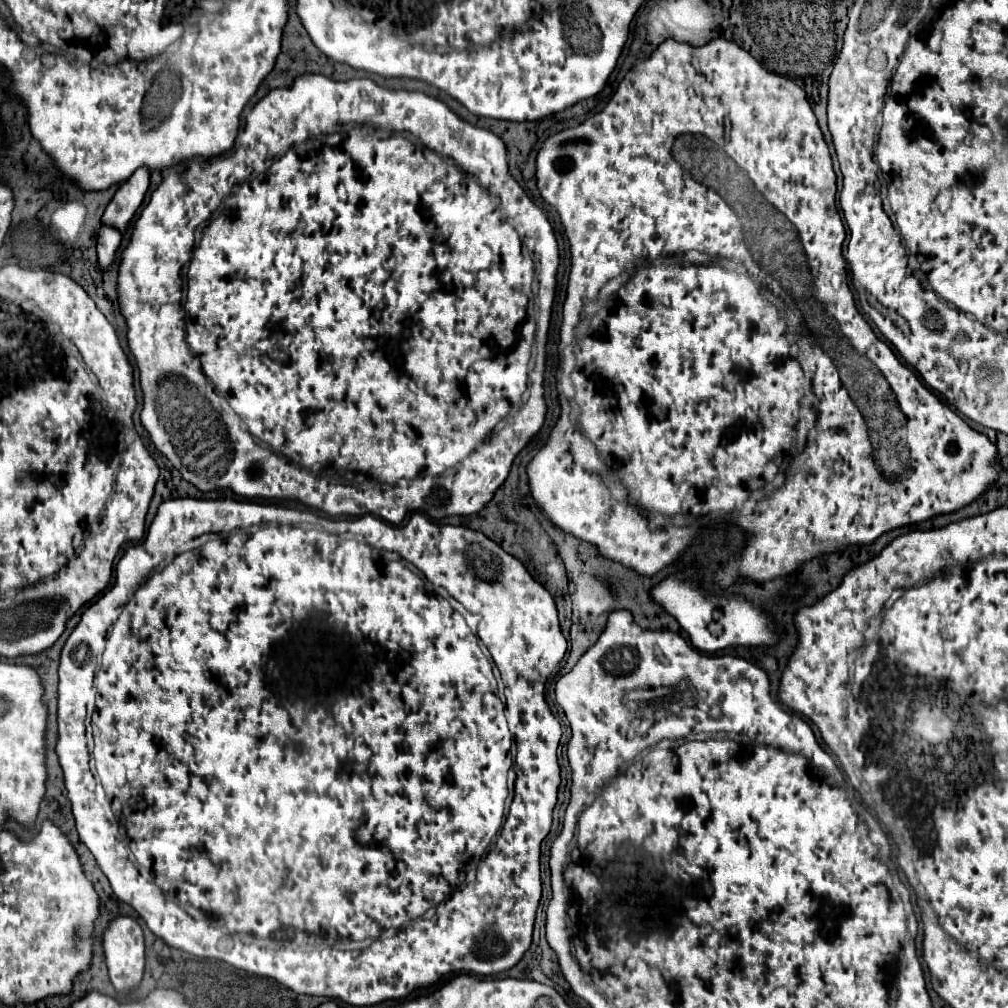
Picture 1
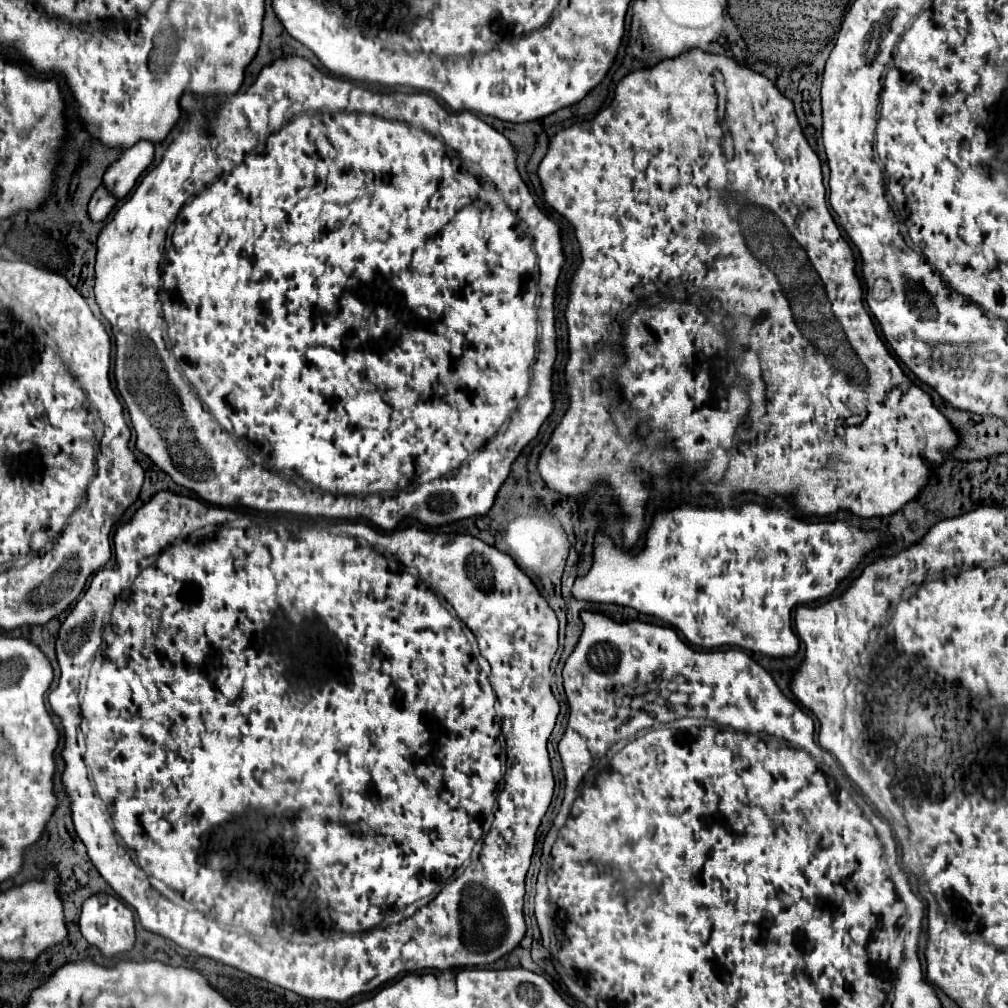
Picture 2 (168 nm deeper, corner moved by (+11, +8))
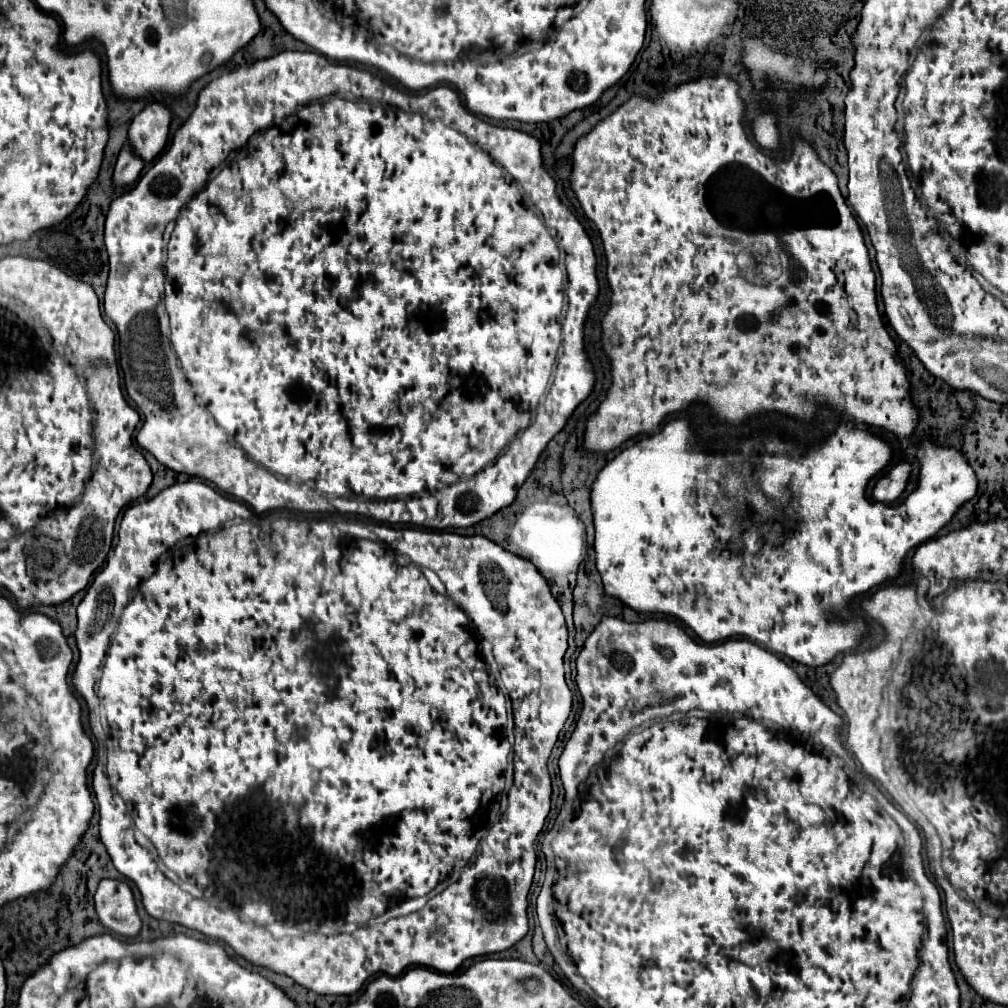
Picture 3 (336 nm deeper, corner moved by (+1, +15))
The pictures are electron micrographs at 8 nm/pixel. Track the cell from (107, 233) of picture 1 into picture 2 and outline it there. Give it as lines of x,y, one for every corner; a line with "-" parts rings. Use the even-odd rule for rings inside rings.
100,185
100,187
94,191
94,195
92,195
90,203
88,203
88,215
90,215
90,219
96,221
96,223
98,223
98,221
104,221
106,215
110,213
110,209
112,209
114,205
116,205
116,197
110,195
104,185

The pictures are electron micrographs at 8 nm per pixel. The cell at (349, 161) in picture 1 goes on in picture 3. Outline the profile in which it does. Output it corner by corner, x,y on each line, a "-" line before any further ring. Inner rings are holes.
286,50
286,52
280,52
280,54
276,54
276,56
272,56
272,58
264,58
264,60
258,60
258,62
256,62
256,64
252,64
252,66
246,66
246,68
240,68
240,70
234,70
234,72
230,72
230,74
224,74
224,76
220,76
220,78
216,78
216,80
212,80
212,82
210,82
210,83
209,83
209,84
208,84
208,85
207,85
207,86
206,86
206,88
202,88
202,92
200,92
200,96
198,96
198,102
196,102
196,108
194,108
194,112
192,112
192,114
190,114
190,118
188,118
188,120
186,120
186,122
184,122
184,124
182,124
182,126
180,126
180,128
178,128
178,130
176,130
176,134
174,134
174,138
172,138
172,146
170,146
170,148
168,148
168,152
164,152
164,154
162,154
162,156
160,156
160,158
158,158
158,162
154,162
154,164
152,164
152,168
150,168
150,170
148,170
148,172
146,172
146,174
144,174
144,178
140,178
140,180
138,180
138,184
136,184
136,186
134,186
134,188
132,188
132,190
128,190
128,192
126,192
126,194
122,194
122,196
120,196
120,198
116,198
116,200
114,200
114,202
112,202
112,206
110,206
110,212
108,212
108,216
106,216
106,220
105,220
105,226
104,226
104,244
105,244
105,247
106,247
106,252
108,252
108,260
110,260
110,274
108,274
108,286
106,286
106,290
105,290
105,294
104,294
104,312
106,312
106,316
108,316
108,318
110,318
110,320
112,320
112,322
114,322
114,324
116,324
116,328
118,328
118,336
120,336
120,366
122,366
122,372
124,372
124,378
126,378
126,392
128,392
128,396
130,396
130,398
132,398
132,400
134,400
134,402
136,402
136,406
138,406
138,408
140,408
140,410
142,410
142,412
144,412
144,414
146,414
146,420
144,420
144,426
142,426
142,428
140,428
140,432
138,432
138,436
136,436
136,442
138,442
138,444
140,444
140,446
142,446
142,448
144,448
144,450
148,450
148,452
152,452
152,454
154,454
154,456
156,456
156,460
158,460
158,462
162,462
162,464
164,464
164,466
166,466
166,468
170,468
170,470
176,470
176,472
184,472
184,474
190,474
190,476
198,476
198,478
204,478
204,480
208,480
208,482
212,482
212,484
216,484
216,486
218,486
218,488
220,488
220,490
222,490
222,492
226,492
226,494
230,494
230,496
233,496
233,497
234,497
234,498
238,498
238,500
242,500
242,502
246,502
246,504
248,504
248,506
249,506
249,507
250,507
250,506
252,506
252,510
254,510
254,512
268,512
268,511
270,511
270,510
278,510
278,509
280,509
280,508
283,508
283,509
288,509
288,510
289,510
289,511
294,511
294,512
340,512
340,514
360,514
360,516
366,516
366,518
376,518
376,520
380,520
380,522
386,522
386,524
414,524
414,526
422,526
422,528
434,528
434,530
446,530
446,528
466,528
466,526
472,526
472,524
476,524
476,522
480,522
480,520
484,520
484,518
488,518
488,516
492,516
492,514
494,514
494,512
498,512
498,510
502,510
502,508
506,508
506,506
510,506
510,504
512,504
512,502
514,502
514,498
516,498
516,492
518,492
518,488
520,488
520,486
522,486
522,484
524,484
524,480
526,480
526,476
528,476
528,474
530,474
530,472
532,472
532,468
534,468
534,464
536,464
536,460
538,460
538,456
540,456
540,452
542,452
542,450
544,450
544,448
546,448
546,444
548,444
548,442
550,442
550,440
552,440
552,438
554,438
554,436
556,436
556,434
558,434
558,432
560,432
560,430
562,430
562,428
564,428
564,424
566,424
566,420
568,420
568,416
570,416
570,414
572,414
572,410
574,410
574,408
576,408
576,406
578,406
578,404
580,404
580,402
582,402
582,400
584,400
584,398
586,398
586,396
588,396
588,394
590,394
590,390
592,390
592,386
594,386
594,372
592,372
592,368
590,368
590,362
588,362
588,360
586,360
586,354
584,354
584,338
582,338
582,336
584,336
584,332
582,332
582,328
584,328
584,320
586,320
586,312
588,312
588,308
590,308
590,306
592,306
592,302
594,302
594,300
596,300
596,294
598,294
598,280
596,280
596,274
594,274
594,268
596,268
596,256
594,256
594,250
592,250
592,244
590,244
590,238
588,238
588,236
586,236
586,232
584,232
584,228
582,228
582,224
580,224
580,222
578,222
578,220
576,220
576,216
574,216
574,214
572,214
572,212
570,212
570,210
568,210
568,208
564,208
564,204
562,204
562,202
560,202
560,200
558,200
558,196
556,196
556,184
554,184
554,180
552,180
552,178
550,178
550,176
548,176
548,172
546,172
546,170
544,170
544,166
542,166
542,154
540,154
540,142
538,142
538,140
536,140
536,138
532,138
532,136
528,136
528,134
524,134
524,132
520,132
520,130
514,130
514,128
502,128
502,126
492,126
492,124
488,124
488,122
484,122
484,120
482,120
482,118
480,118
480,116
474,116
474,114
472,114
472,112
466,112
466,108
464,108
464,104
462,104
462,100
460,100
460,96
458,96
458,94
456,94
456,90
452,90
452,88
450,88
450,86
438,86
438,88
432,88
432,90
430,90
430,92
424,92
424,94
414,94
414,92
406,92
406,90
402,90
402,88
398,88
398,86
394,86
394,84
390,84
390,82
384,82
384,80
382,80
382,78
378,78
378,76
374,76
374,74
370,74
370,72
368,72
368,70
358,70
358,68
350,68
350,66
344,66
344,64
336,64
336,62
330,62
330,60
328,60
328,58
326,58
326,56
322,56
322,54
318,54
318,52
298,52
298,50
-
228,154
230,154
230,156
234,156
234,164
230,164
230,168
226,168
226,176
212,176
212,178
210,178
210,180
208,180
208,184
206,184
206,176
208,176
208,174
210,174
210,172
212,172
212,170
214,170
214,168
216,168
216,166
220,166
220,164
222,164
222,162
224,162
224,160
226,160
226,158
228,158
-
170,220
176,220
176,228
174,228
174,232
172,232
172,238
170,238
170,242
168,242
168,262
166,262
166,261
167,261
167,253
165,253
165,243
164,243
164,240
162,240
162,234
164,234
164,228
166,228
166,224
168,224
168,222
170,222
-
165,263
166,263
166,296
164,296
164,302
166,302
166,308
164,308
164,304
162,304
162,296
163,296
163,293
164,293
164,284
165,284

